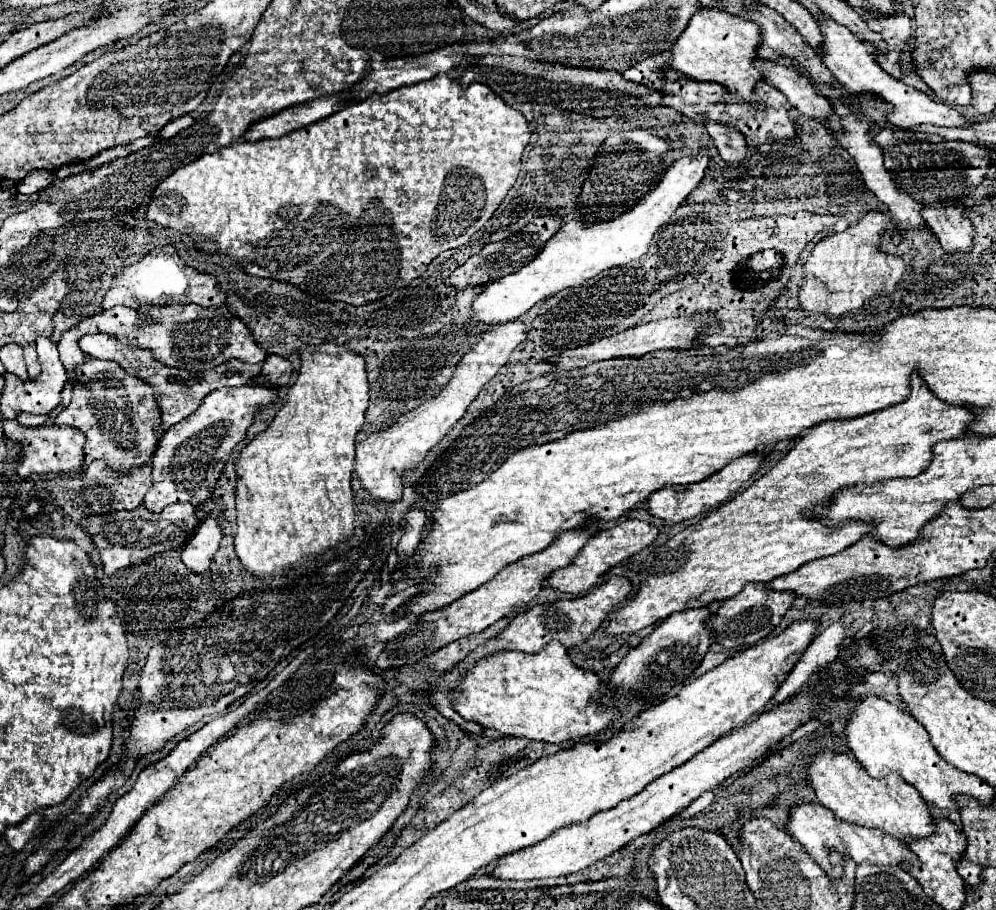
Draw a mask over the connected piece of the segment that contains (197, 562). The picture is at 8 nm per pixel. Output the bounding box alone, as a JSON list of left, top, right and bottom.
[181,518,223,570]

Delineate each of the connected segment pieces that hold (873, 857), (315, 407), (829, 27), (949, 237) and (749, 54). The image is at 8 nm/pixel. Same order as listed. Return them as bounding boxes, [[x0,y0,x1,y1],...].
[[787,800,919,880],[235,342,369,578],[817,20,969,128],[923,206,973,252],[671,8,763,98]]

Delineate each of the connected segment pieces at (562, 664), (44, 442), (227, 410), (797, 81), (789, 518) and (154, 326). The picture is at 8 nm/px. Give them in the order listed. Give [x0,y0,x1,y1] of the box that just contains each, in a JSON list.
[[451,640,617,744],[3,420,85,476],[143,386,277,514],[757,60,841,130],[605,372,973,634],[59,304,267,410]]

